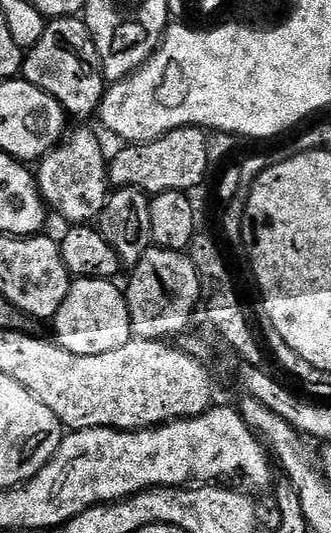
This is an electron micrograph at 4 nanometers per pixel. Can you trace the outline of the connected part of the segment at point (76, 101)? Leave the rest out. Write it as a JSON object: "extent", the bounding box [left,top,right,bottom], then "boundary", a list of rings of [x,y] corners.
{"extent":[23,16,107,118],"boundary":[[[71,16],[48,21],[39,42],[24,55],[23,78],[52,96],[66,115],[93,118],[105,95],[107,79],[101,72],[95,40],[84,19]]]}

